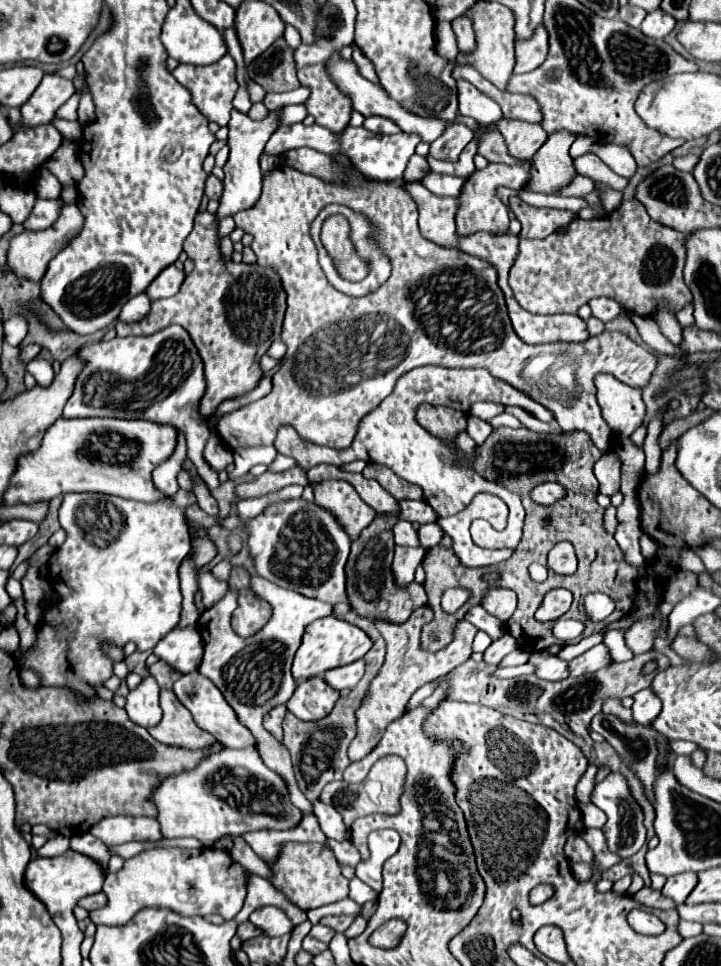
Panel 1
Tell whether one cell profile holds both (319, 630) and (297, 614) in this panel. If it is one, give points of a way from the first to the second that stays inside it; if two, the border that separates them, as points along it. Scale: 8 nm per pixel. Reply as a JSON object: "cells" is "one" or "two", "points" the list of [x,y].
{"cells":"two","points":[[297,682],[292,675],[291,668],[305,630],[314,621],[333,615]]}

